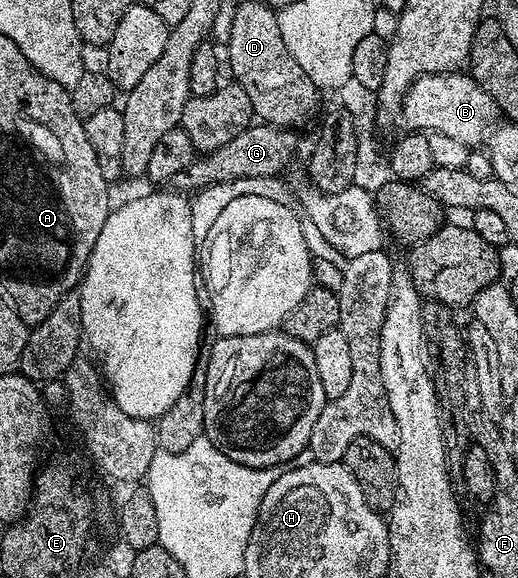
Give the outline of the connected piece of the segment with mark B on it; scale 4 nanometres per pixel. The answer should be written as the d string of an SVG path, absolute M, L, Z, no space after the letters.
M455 70L449 74L420 77L402 100L401 123L406 123L407 129L421 130L426 134L448 134L448 138L456 138L456 142L464 142L468 146L481 145L478 143L481 140L483 143L484 137L495 127L500 113L496 102L492 102L474 77L462 74Z

